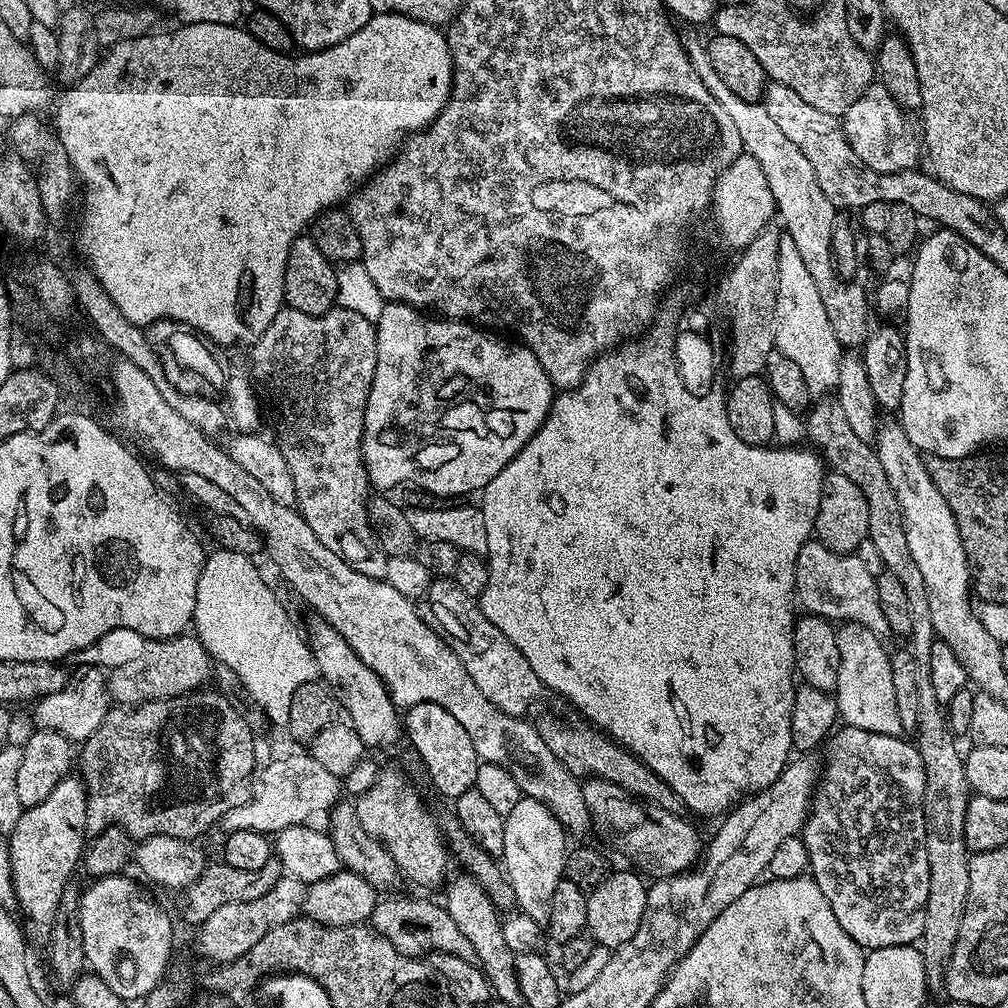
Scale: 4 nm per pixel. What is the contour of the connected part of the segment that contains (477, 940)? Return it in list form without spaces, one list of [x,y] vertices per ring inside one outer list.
[[[461,874],[452,881],[449,879],[448,897],[442,900],[445,908],[448,909],[450,918],[454,918],[458,930],[474,945],[476,958],[484,969],[486,978],[492,983],[492,990],[495,999],[506,1002],[510,1006],[521,1003],[520,991],[518,990],[518,978],[516,977],[516,965],[514,953],[503,938],[502,916],[498,911],[488,891],[481,886],[472,876]]]

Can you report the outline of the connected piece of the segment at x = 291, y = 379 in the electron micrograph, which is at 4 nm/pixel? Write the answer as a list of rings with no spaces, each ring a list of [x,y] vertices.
[[[284,306],[274,322],[266,326],[266,334],[251,345],[250,352],[250,376],[266,408],[268,403],[272,411],[276,423],[274,442],[282,450],[282,458],[286,458],[290,478],[294,478],[295,507],[300,516],[318,534],[318,542],[326,550],[337,552],[350,570],[358,570],[358,574],[366,574],[371,580],[383,580],[389,556],[382,550],[368,521],[370,485],[362,458],[366,406],[378,362],[376,324],[362,318],[362,314],[354,314],[354,310],[339,306],[321,316],[302,314],[302,310]]]

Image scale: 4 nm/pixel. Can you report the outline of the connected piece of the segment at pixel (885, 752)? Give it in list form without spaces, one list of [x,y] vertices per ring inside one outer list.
[[[841,727],[827,741],[828,753],[822,756],[822,775],[819,784],[816,785],[816,795],[812,798],[812,807],[808,810],[808,820],[804,823],[802,833],[812,879],[818,882],[818,890],[826,894],[826,902],[830,902],[830,910],[834,910],[834,918],[838,918],[838,926],[842,926],[842,930],[850,934],[850,938],[854,938],[854,942],[865,950],[903,944],[915,945],[924,932],[926,902],[930,894],[930,862],[926,862],[926,826],[924,825],[926,774],[922,770],[922,758],[918,754],[915,743],[911,739],[904,739],[900,736],[874,734],[870,730]]]

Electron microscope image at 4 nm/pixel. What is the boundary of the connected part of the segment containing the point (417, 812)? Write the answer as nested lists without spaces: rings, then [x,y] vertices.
[[[381,771],[380,777],[366,790],[366,794],[355,797],[358,810],[358,822],[365,830],[381,841],[388,853],[394,858],[396,867],[405,877],[420,884],[424,880],[424,871],[432,868],[436,880],[445,879],[444,871],[448,868],[448,852],[444,849],[444,840],[440,837],[440,828],[436,820],[424,809],[416,788],[400,772]]]

